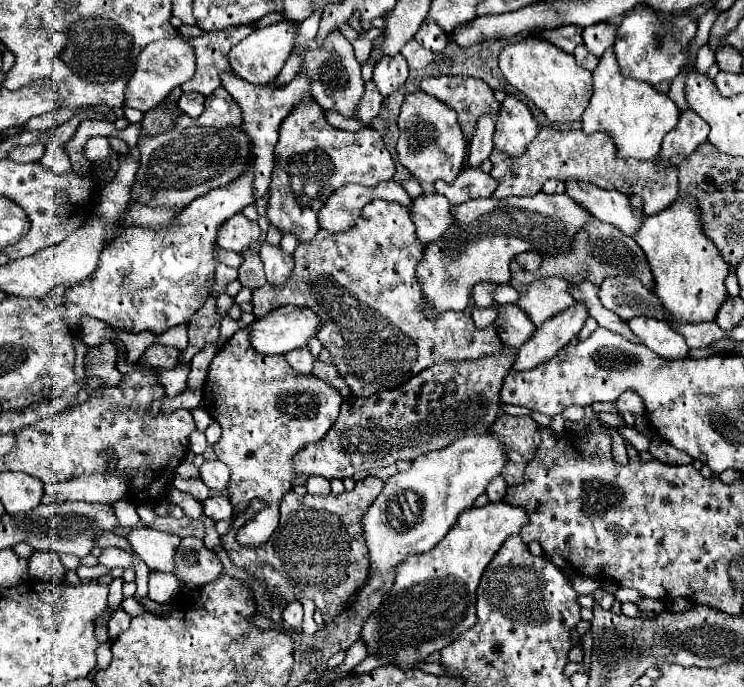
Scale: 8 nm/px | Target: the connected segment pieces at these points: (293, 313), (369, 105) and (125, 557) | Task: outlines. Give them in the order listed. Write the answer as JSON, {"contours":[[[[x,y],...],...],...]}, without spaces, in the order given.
{"contours":[[[[282,306],[272,310],[272,314],[266,314],[264,318],[258,318],[250,324],[250,342],[254,350],[260,354],[286,354],[296,348],[308,346],[308,340],[316,336],[320,326],[320,316],[304,306]]],[[[372,80],[366,82],[366,92],[364,92],[364,98],[360,102],[360,110],[356,112],[356,120],[362,122],[364,126],[368,126],[372,122],[372,118],[376,118],[380,114],[380,108],[382,108],[382,94],[376,90],[376,84]]],[[[108,548],[104,550],[100,556],[98,556],[100,564],[106,566],[106,568],[134,568],[134,558],[130,552],[126,550],[120,550],[120,548]]]]}

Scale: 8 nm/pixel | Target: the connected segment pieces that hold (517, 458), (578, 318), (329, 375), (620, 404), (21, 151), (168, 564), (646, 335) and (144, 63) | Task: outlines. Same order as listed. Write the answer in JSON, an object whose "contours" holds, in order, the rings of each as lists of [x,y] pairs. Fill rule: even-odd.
{"contours":[[[[502,414],[496,418],[492,432],[506,442],[508,466],[502,476],[508,484],[524,482],[524,468],[534,458],[540,444],[540,426],[530,416],[508,416]]],[[[576,302],[572,310],[564,310],[564,314],[558,314],[556,318],[550,318],[548,322],[544,322],[544,326],[536,330],[536,338],[520,346],[516,360],[512,364],[512,370],[518,370],[518,372],[532,370],[542,362],[548,362],[572,338],[578,336],[586,318],[588,318],[586,306],[582,302]]],[[[316,360],[314,362],[314,368],[312,368],[312,374],[324,382],[330,382],[332,386],[336,386],[338,390],[344,392],[344,396],[350,396],[350,390],[346,386],[346,382],[342,382],[342,376],[338,374],[338,370],[332,366],[332,364],[326,364],[326,362],[320,362]]],[[[624,392],[620,394],[620,398],[614,402],[616,406],[616,414],[622,416],[624,412],[630,412],[634,416],[642,416],[644,414],[644,402],[640,402],[640,396],[632,394],[632,392]]],[[[38,142],[38,144],[18,146],[18,148],[14,148],[14,150],[10,152],[8,158],[12,158],[14,162],[36,162],[36,160],[40,160],[40,158],[44,156],[44,152],[46,152],[44,144]]],[[[134,528],[126,536],[132,552],[146,562],[150,570],[172,572],[174,550],[180,544],[180,538],[168,532],[152,528]]],[[[640,316],[640,318],[632,318],[628,324],[632,332],[640,336],[642,342],[658,356],[666,360],[680,360],[688,356],[688,346],[684,342],[684,336],[674,332],[662,320]]],[[[182,36],[148,44],[146,50],[136,58],[136,70],[124,92],[124,106],[136,108],[140,112],[152,110],[154,106],[162,104],[176,86],[182,86],[186,80],[192,78],[196,68],[194,64],[196,58],[192,58],[192,46],[188,46],[188,42]]]]}

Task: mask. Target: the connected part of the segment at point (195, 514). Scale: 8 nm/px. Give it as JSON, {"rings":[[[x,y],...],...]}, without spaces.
{"rings":[[[170,486],[170,490],[168,490],[168,500],[174,502],[174,504],[178,504],[188,518],[200,518],[200,516],[202,516],[202,504],[200,504],[192,494],[180,492],[180,490],[176,490],[174,486]]]}

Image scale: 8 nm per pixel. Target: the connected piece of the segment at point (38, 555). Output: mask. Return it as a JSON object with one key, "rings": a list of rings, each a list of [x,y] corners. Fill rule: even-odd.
{"rings":[[[36,550],[30,558],[30,576],[36,580],[46,580],[46,582],[54,582],[60,584],[64,580],[66,568],[60,562],[58,554],[54,552],[44,552],[44,550]]]}

